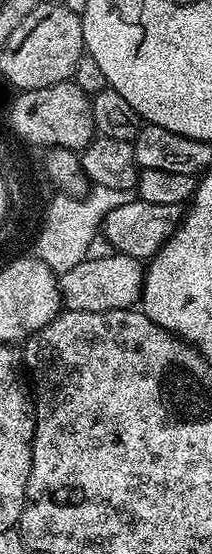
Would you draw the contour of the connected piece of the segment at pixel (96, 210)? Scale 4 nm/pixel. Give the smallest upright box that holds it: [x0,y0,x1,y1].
[52,186,138,275]

